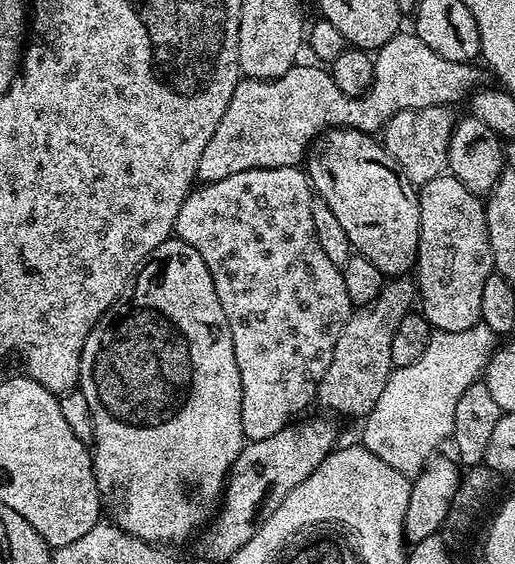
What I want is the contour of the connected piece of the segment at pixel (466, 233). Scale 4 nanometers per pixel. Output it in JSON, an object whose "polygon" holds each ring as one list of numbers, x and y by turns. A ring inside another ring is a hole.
{"polygon":[[445,172,424,186,418,187,419,196,419,256,415,260,414,273,417,277,417,298,423,307,423,318,436,331,462,332,473,328,481,322,481,291,485,288,485,280,493,273,493,256,489,248,489,232,487,231,487,212,484,203,476,195]]}

